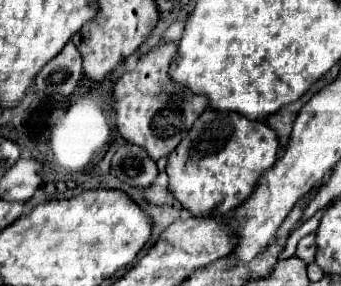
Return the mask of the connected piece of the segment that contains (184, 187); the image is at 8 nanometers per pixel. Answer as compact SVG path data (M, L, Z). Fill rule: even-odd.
M207 109L189 129L179 147L171 153L167 163L169 175L169 191L173 191L175 199L189 209L193 215L227 215L235 207L239 207L247 197L257 189L261 175L275 165L279 159L279 137L265 121L251 121L235 111L217 111Z

